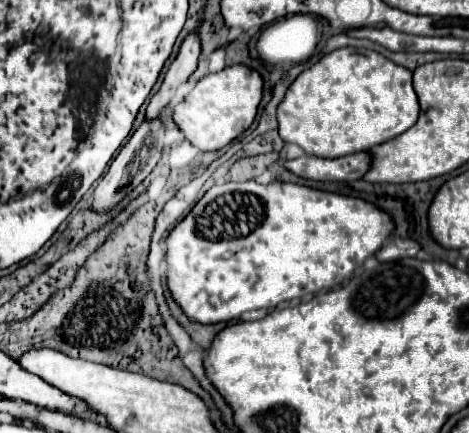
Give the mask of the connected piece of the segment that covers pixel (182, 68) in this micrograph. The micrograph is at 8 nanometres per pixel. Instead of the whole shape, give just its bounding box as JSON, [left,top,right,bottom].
[145,34,201,120]

